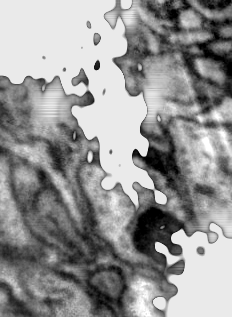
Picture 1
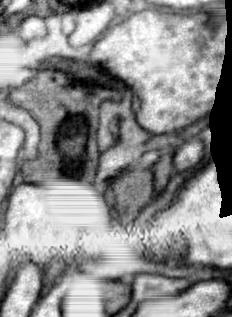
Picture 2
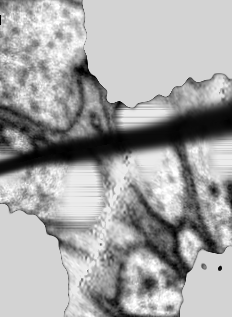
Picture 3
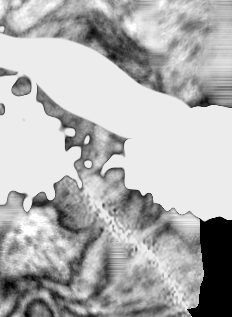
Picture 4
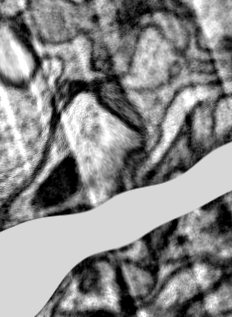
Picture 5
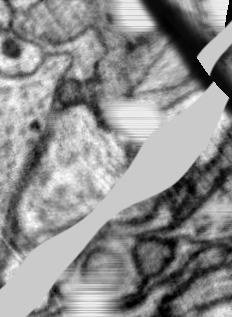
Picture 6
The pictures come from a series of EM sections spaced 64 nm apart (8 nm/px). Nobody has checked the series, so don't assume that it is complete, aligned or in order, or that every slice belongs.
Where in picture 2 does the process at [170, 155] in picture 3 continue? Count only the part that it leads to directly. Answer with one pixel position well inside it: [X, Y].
[35, 226]

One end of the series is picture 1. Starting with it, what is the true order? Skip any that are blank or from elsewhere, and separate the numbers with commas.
1, 5, 6, 4, 2, 3

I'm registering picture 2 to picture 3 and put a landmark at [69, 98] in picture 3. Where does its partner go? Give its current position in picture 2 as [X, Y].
[135, 106]

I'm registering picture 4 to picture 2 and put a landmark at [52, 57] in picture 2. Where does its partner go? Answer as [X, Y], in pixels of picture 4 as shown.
[81, 8]

